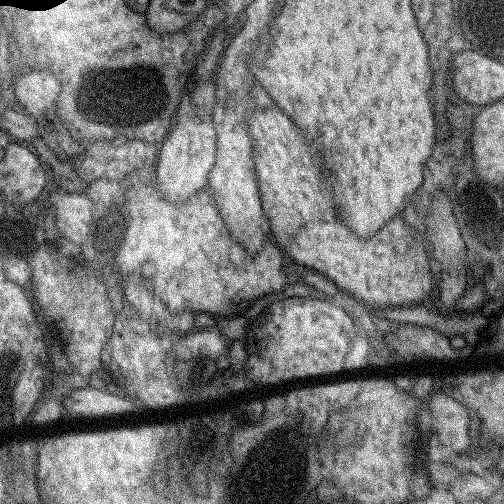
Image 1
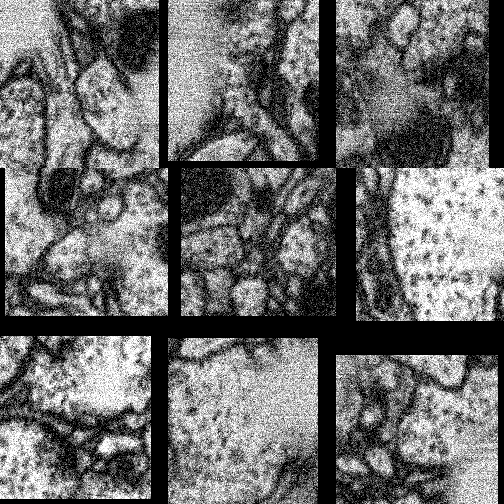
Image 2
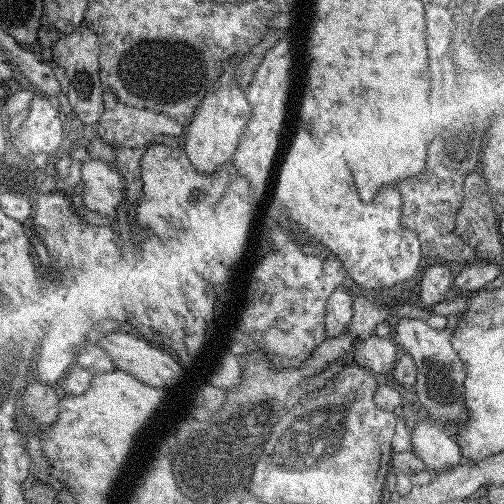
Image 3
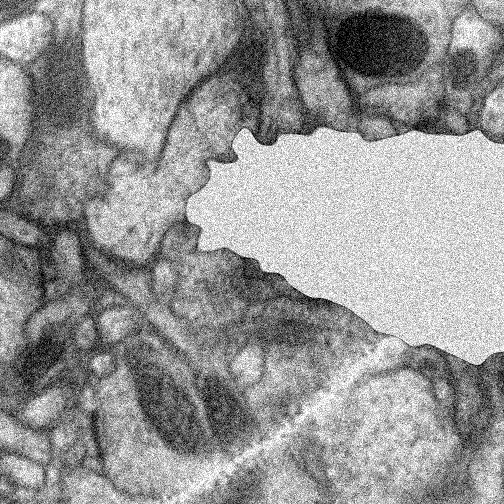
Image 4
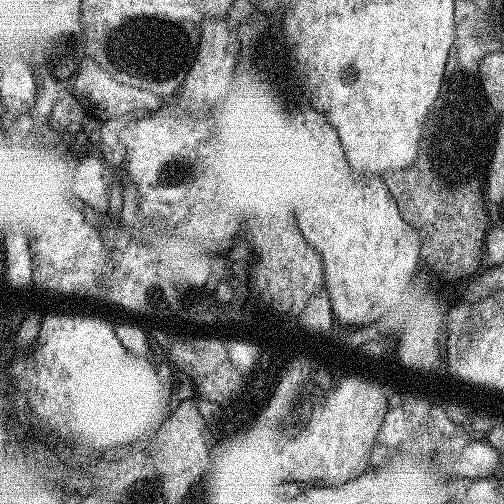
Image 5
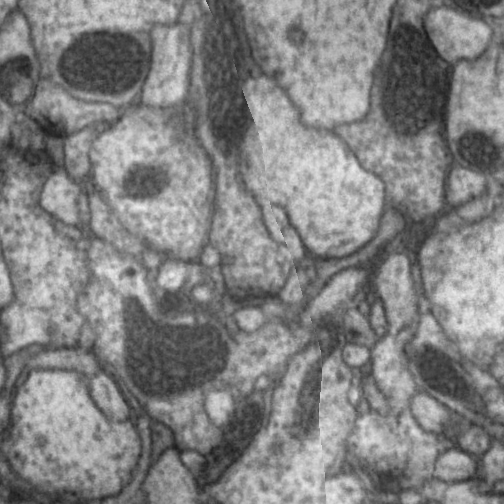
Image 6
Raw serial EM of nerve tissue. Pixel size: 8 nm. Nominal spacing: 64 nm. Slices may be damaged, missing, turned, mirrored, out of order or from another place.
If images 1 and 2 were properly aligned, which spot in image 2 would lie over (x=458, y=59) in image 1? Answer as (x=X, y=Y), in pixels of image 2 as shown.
(x=360, y=212)

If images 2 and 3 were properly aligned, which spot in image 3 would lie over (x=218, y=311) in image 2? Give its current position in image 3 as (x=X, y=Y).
(x=129, y=193)

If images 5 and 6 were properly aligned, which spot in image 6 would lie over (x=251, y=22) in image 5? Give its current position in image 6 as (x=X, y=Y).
(x=202, y=27)

